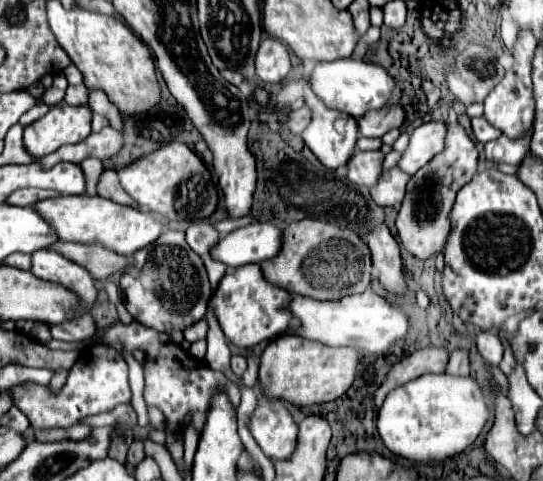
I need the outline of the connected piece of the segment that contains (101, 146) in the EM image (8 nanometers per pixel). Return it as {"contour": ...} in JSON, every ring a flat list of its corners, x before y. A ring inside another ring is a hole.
{"contour":[[106,126,100,132,92,132,86,140,72,144,72,146,64,146,64,148,56,150,54,154,50,154,48,158,42,158,42,164,44,166,52,166,56,162,78,164,80,160,84,160,88,156,106,160,106,158,112,158,114,154,118,154,120,148,122,148,122,134,118,130,114,130,112,126]]}

